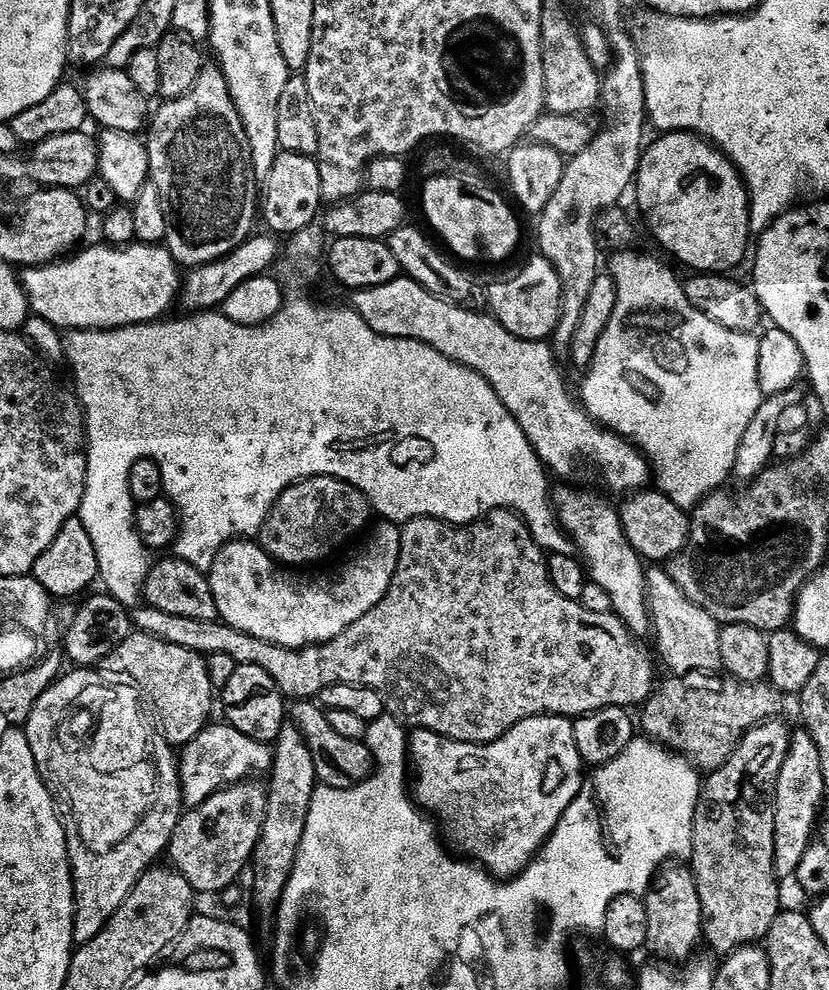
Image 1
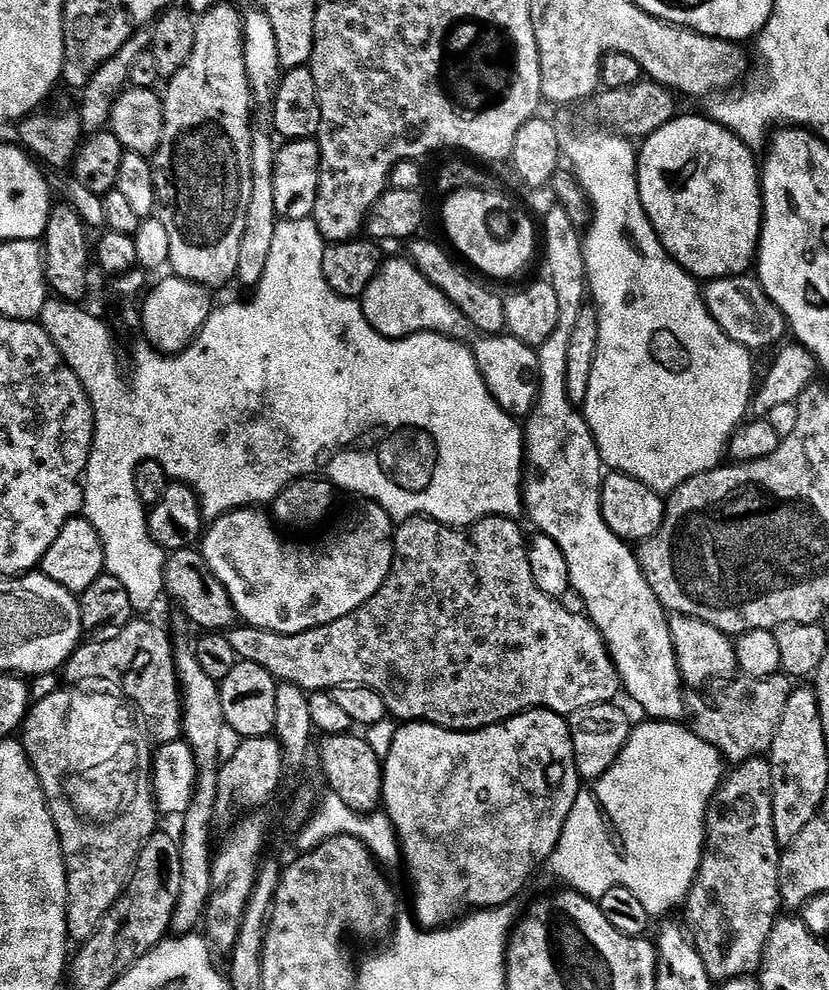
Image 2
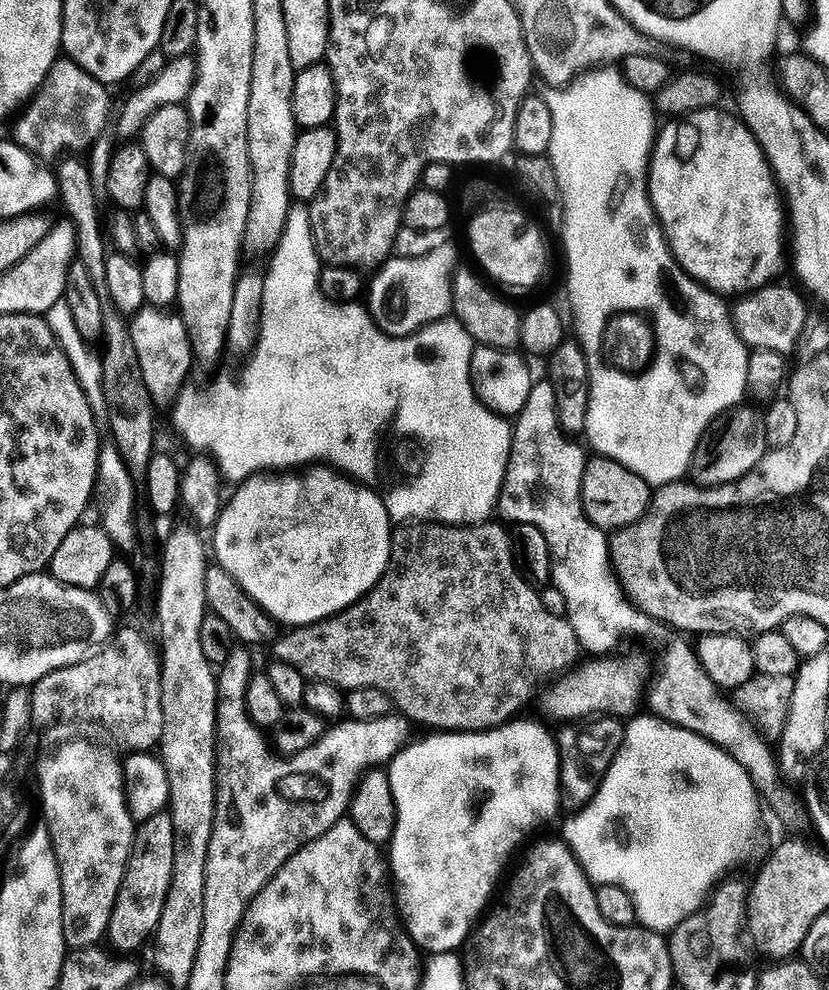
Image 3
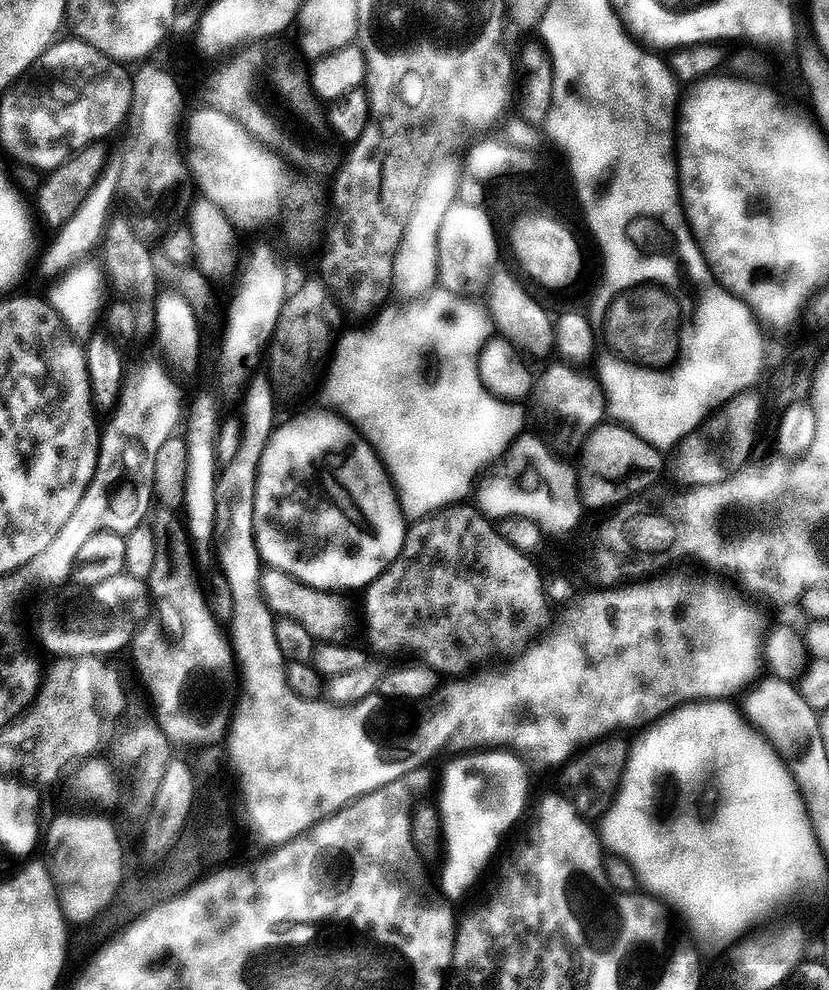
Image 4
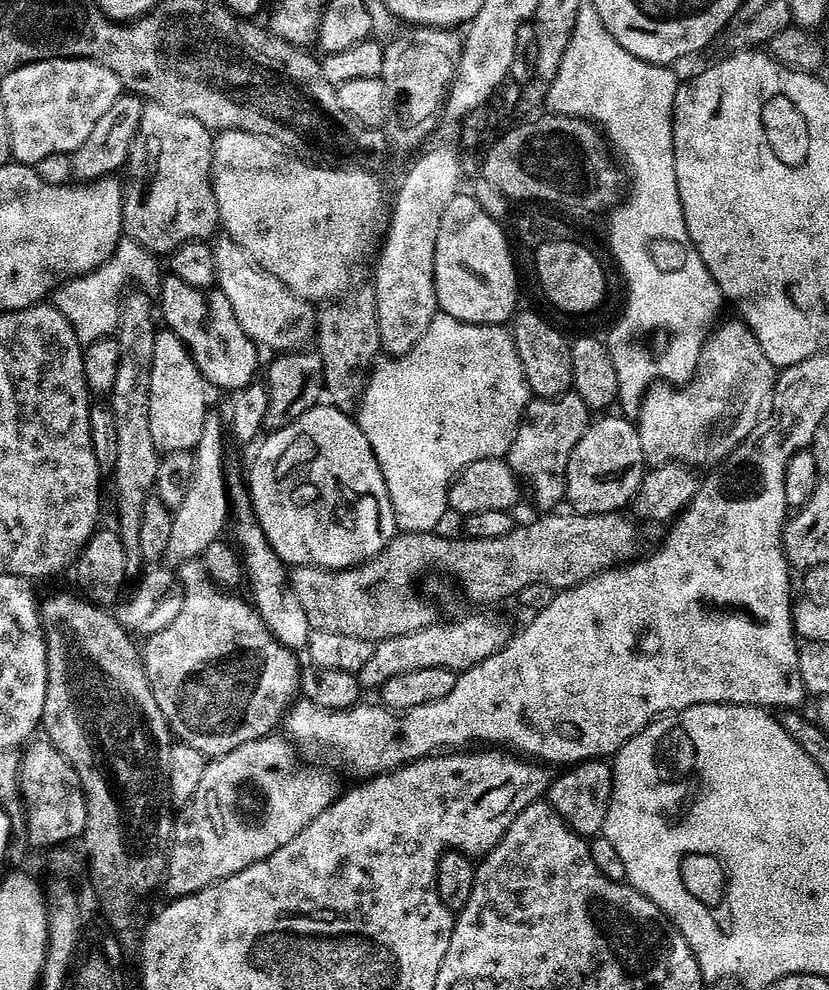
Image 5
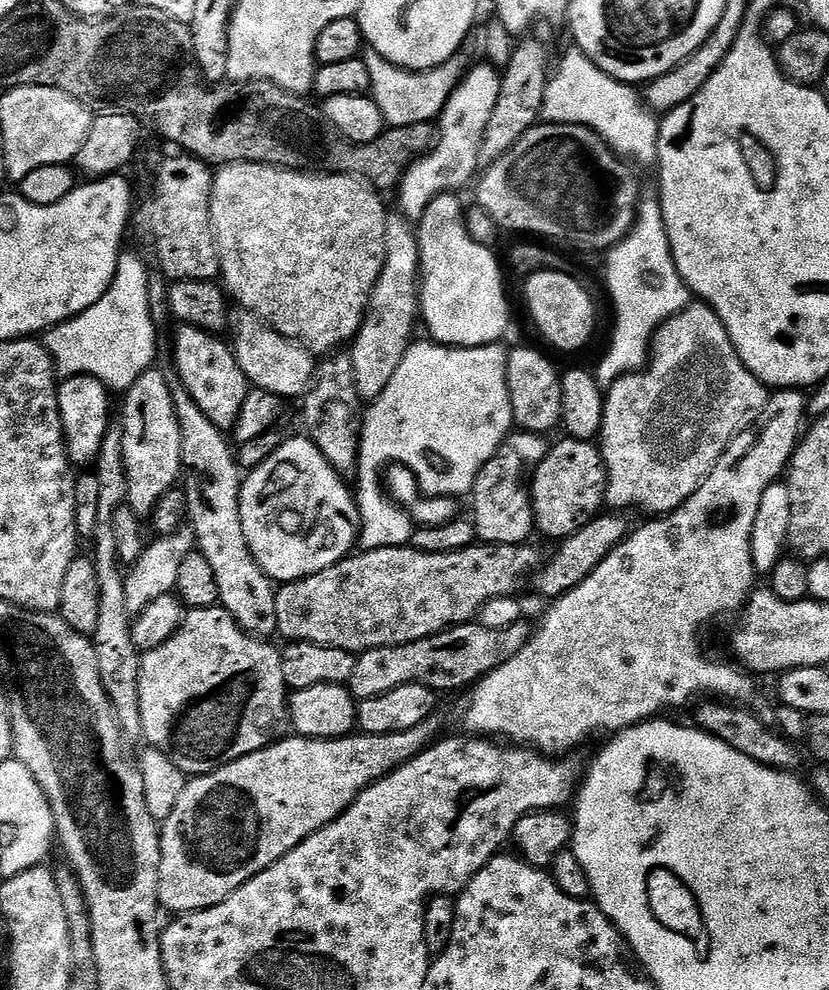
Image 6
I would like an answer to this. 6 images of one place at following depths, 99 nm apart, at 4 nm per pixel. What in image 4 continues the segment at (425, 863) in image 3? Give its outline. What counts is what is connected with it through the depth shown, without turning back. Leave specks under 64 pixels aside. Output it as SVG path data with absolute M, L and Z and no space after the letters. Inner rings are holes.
M481 750L475 754L461 755L451 762L453 764L445 766L444 777L440 780L440 828L444 831L444 869L440 872L440 888L446 899L464 900L475 890L484 871L488 867L491 869L494 861L501 855L505 847L504 839L511 834L512 827L523 816L525 819L533 799L533 773L521 757L507 750Z

